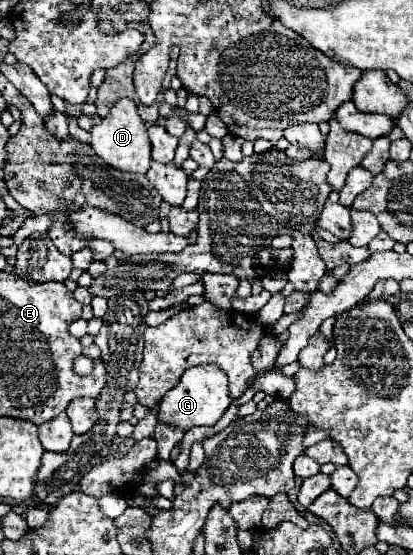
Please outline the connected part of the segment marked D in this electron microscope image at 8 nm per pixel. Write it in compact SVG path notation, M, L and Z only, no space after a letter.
M121 98L113 104L109 114L103 118L101 124L97 124L91 130L91 148L97 156L101 156L109 166L121 170L121 172L137 172L145 174L151 164L151 144L147 138L145 122L141 120L137 106L133 100Z

